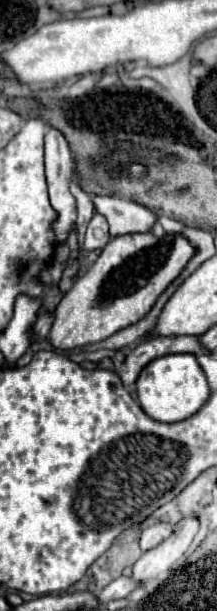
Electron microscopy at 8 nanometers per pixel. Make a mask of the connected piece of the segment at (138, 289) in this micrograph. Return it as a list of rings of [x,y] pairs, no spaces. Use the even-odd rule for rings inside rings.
[[[152,232],[122,234],[122,236],[112,238],[104,246],[104,250],[96,258],[96,262],[90,266],[90,270],[74,282],[70,292],[66,292],[66,296],[58,304],[56,316],[54,316],[50,334],[48,334],[50,344],[56,350],[74,350],[78,346],[100,342],[100,340],[116,334],[118,330],[122,330],[130,324],[136,324],[140,318],[144,318],[152,310],[158,296],[180,276],[180,272],[186,268],[188,260],[194,254],[196,254],[196,248],[182,234],[164,234],[162,240],[158,240]]]

